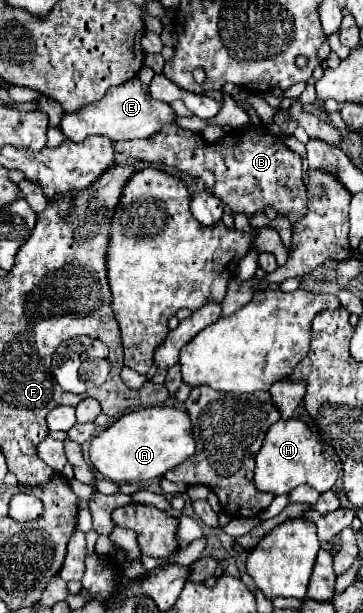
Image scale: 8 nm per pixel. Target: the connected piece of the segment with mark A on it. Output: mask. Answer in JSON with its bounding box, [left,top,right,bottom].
[90,406,194,484]

